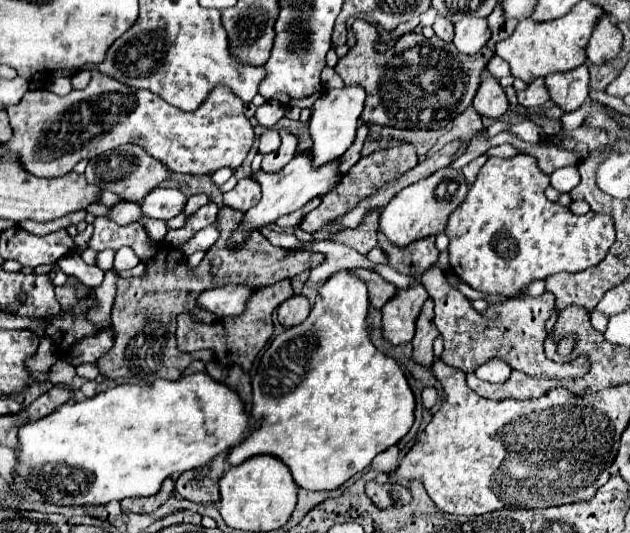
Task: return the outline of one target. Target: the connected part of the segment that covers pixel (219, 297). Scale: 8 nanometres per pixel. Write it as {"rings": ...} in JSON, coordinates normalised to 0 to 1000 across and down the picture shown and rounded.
{"rings":[[[392,533],[351,537],[351,540],[325,544],[313,567],[325,582],[344,589],[348,597],[360,597],[360,593],[376,593],[376,589],[389,585],[392,563],[402,555],[402,548],[405,544]]]}

